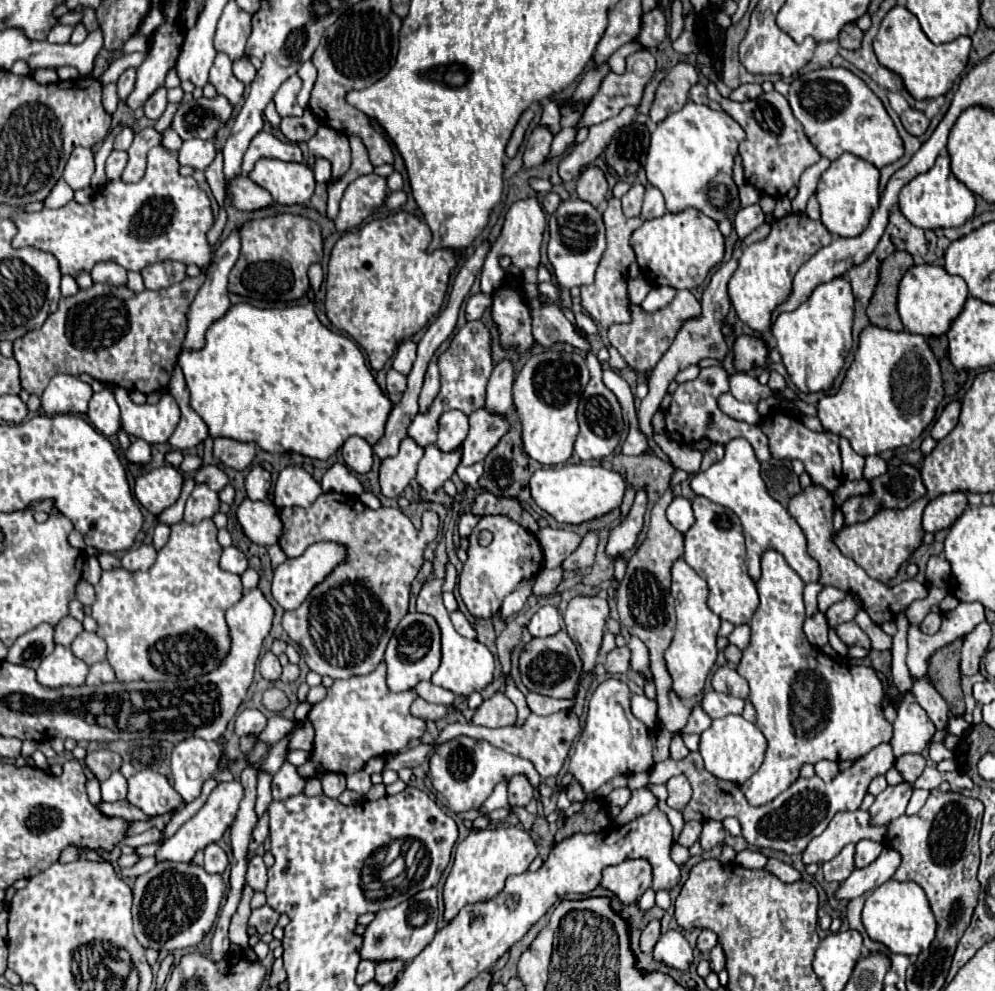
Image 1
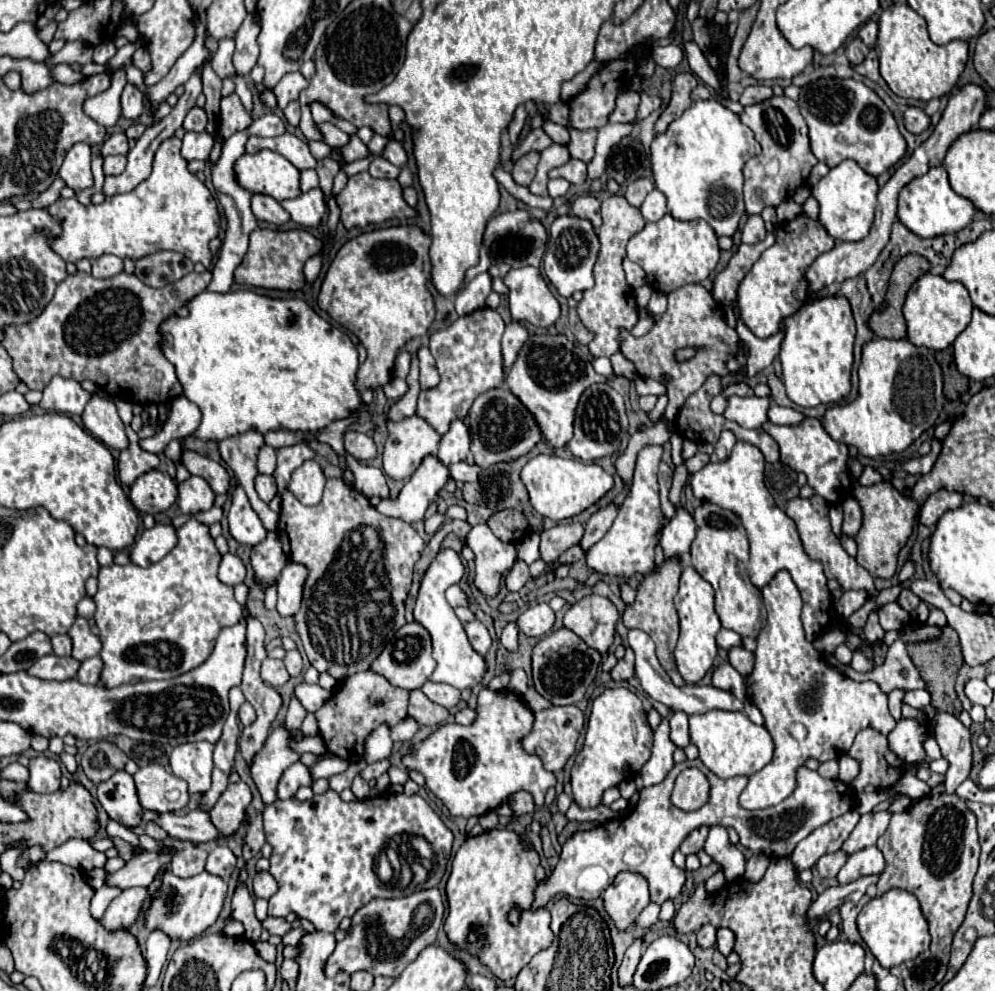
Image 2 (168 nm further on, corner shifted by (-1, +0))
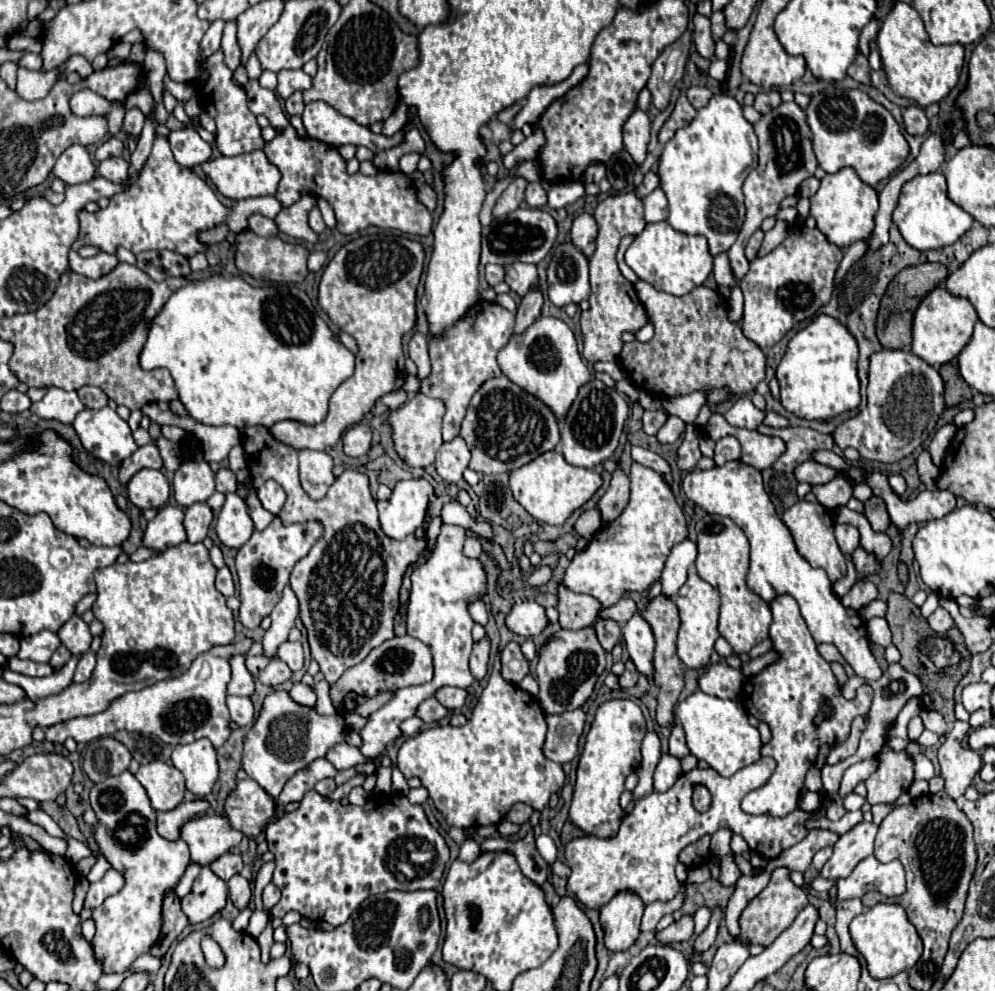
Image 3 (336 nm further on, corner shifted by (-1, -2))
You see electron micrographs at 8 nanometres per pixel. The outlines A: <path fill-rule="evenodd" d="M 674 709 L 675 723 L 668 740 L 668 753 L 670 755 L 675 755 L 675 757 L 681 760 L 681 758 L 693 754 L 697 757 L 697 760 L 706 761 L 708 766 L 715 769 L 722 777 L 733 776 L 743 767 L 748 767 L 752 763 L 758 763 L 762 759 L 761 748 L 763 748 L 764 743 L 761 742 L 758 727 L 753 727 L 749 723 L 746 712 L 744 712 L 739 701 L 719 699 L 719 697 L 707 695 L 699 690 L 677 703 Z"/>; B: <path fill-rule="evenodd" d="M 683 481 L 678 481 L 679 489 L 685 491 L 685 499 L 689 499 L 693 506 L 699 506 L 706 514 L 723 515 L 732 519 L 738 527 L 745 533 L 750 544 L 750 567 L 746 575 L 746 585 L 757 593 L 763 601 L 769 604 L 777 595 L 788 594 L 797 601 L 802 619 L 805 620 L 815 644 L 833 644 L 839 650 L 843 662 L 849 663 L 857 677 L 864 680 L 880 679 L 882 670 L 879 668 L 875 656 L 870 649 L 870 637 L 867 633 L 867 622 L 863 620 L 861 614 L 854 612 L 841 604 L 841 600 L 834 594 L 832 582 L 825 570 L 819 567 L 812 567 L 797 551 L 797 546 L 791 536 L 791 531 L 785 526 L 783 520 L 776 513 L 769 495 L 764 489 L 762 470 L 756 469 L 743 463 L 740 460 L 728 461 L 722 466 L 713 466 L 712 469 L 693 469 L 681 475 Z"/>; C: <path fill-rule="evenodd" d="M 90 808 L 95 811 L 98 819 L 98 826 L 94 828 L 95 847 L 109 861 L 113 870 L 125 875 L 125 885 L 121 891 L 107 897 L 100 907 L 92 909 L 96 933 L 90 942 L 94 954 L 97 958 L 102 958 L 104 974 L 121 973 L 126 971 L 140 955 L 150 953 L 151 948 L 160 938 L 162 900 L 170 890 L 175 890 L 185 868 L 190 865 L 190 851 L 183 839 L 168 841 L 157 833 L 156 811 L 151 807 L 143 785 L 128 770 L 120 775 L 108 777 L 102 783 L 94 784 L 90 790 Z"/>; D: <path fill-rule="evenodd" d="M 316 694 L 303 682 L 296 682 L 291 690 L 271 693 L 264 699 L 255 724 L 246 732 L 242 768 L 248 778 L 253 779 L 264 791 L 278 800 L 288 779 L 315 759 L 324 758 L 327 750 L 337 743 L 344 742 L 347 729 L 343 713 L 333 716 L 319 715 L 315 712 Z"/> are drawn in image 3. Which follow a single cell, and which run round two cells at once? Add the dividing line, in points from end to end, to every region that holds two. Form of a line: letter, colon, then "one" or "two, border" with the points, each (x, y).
A: two, border (675, 721), (681, 725), (684, 731), (686, 745), (690, 753)
B: one
C: one
D: two, border (288, 692), (297, 703), (313, 708)

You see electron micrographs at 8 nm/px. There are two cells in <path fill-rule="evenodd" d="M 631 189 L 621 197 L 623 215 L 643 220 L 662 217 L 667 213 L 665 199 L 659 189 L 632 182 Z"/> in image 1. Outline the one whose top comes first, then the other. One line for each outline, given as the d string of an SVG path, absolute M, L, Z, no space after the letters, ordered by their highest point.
M632 182L631 189L621 197L621 208L623 215L629 218L640 218L645 187Z
M650 184L645 185L640 218L643 220L655 219L657 217L662 217L662 215L666 213L666 204L662 193L660 193L659 189L656 189L656 187Z

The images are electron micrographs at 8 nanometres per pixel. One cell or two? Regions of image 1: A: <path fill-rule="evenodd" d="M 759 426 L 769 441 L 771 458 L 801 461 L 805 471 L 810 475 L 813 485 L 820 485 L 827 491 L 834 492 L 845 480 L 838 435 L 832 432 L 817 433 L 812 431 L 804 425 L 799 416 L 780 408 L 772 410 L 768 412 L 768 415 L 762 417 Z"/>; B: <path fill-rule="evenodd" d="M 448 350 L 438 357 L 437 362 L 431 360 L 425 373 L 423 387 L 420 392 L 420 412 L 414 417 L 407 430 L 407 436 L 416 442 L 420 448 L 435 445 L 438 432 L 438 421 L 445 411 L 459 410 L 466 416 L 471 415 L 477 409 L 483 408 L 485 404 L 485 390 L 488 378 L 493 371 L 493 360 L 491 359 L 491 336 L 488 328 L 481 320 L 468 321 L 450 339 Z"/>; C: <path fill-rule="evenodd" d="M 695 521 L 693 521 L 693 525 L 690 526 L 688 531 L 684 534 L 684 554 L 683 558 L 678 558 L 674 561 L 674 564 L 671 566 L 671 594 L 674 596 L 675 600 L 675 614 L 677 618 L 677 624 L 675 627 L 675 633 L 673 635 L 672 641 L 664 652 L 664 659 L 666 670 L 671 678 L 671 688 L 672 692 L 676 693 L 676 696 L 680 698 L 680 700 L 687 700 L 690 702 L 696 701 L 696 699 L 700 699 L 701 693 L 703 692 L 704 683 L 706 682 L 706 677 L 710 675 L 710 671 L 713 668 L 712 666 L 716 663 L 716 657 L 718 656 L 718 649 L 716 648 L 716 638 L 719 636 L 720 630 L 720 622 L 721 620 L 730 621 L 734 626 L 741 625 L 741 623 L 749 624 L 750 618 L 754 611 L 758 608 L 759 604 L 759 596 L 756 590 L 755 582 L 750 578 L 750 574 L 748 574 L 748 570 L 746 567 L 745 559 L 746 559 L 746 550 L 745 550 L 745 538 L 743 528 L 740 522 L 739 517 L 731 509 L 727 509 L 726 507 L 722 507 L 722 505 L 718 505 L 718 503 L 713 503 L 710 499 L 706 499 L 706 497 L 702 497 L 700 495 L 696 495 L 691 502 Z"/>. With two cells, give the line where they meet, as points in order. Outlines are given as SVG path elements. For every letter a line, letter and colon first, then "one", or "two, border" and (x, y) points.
A: one
B: two, border (437, 362), (436, 366), (440, 375), (439, 390), (427, 411), (419, 414)
C: two, border (683, 557), (705, 580), (708, 590), (707, 606), (720, 620)

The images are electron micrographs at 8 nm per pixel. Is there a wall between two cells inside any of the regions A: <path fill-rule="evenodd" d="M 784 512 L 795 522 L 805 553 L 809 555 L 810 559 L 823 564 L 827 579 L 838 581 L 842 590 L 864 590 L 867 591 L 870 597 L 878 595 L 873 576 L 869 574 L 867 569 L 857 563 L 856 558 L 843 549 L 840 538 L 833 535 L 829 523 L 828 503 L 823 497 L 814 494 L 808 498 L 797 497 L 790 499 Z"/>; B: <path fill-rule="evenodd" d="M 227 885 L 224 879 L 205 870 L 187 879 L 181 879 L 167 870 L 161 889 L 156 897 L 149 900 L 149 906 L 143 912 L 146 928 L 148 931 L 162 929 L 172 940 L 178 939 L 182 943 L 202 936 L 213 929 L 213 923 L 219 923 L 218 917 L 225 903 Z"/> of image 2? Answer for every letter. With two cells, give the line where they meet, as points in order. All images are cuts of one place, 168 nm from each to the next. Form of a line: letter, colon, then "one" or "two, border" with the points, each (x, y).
A: one
B: one

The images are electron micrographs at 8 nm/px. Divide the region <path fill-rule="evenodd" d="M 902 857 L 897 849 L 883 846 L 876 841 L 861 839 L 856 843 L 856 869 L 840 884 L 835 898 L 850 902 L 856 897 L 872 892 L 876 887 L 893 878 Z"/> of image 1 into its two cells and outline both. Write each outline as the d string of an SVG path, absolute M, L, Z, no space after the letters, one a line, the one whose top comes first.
M861 839L856 843L855 864L858 869L862 869L875 861L883 849L883 844L868 839Z
M883 846L880 856L875 861L862 869L856 868L850 877L840 884L835 892L835 898L850 902L863 894L868 895L876 887L893 878L901 861L902 857L897 849Z

